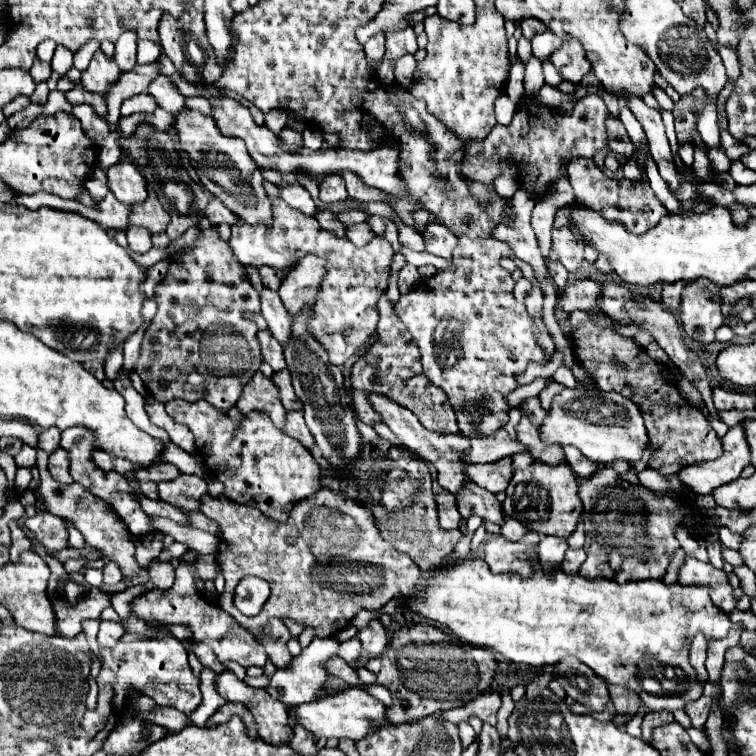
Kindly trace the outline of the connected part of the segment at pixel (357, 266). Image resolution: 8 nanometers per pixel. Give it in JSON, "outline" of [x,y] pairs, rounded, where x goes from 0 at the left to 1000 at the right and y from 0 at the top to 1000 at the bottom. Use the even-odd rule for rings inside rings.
{"outline":[[[373,262],[360,265],[362,296],[354,307],[349,299],[328,299],[315,294],[304,304],[304,328],[320,349],[333,352],[360,352],[368,357],[381,357],[392,352],[392,341],[413,333],[434,344],[434,360],[426,373],[426,384],[415,402],[415,421],[410,426],[410,439],[434,463],[439,481],[452,484],[474,460],[484,458],[497,439],[500,426],[500,394],[513,381],[513,357],[519,347],[519,325],[508,312],[497,312],[489,323],[474,328],[458,315],[423,302],[418,286],[405,286],[397,278],[381,272]]]}

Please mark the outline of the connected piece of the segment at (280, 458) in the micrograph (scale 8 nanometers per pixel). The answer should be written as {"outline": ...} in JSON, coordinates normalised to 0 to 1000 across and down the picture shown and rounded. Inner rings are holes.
{"outline":[[[225,529],[220,545],[230,558],[251,566],[267,614],[272,622],[283,622],[286,632],[296,640],[296,653],[310,664],[341,672],[349,683],[376,690],[392,664],[426,646],[423,616],[415,603],[394,582],[368,569],[349,545],[320,548],[312,537],[291,545],[270,529]]]}

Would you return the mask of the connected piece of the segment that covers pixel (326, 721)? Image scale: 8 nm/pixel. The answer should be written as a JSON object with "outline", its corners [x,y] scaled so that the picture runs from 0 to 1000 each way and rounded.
{"outline":[[[460,910],[460,913],[447,915],[442,921],[431,921],[431,923],[421,923],[415,929],[407,929],[407,931],[397,931],[397,934],[392,934],[392,947],[394,947],[394,952],[389,952],[389,950],[381,952],[384,960],[399,958],[418,976],[447,976],[447,979],[463,976],[468,981],[487,974],[495,966],[495,958],[500,958],[500,960],[513,958],[511,934],[476,910]]]}

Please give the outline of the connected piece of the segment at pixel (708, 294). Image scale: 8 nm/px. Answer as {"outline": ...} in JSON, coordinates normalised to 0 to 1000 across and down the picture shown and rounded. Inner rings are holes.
{"outline":[[[918,370],[915,376],[905,378],[899,421],[913,447],[942,452],[947,434],[958,429],[958,418],[952,413],[955,397],[950,384],[952,381],[937,370]]]}

